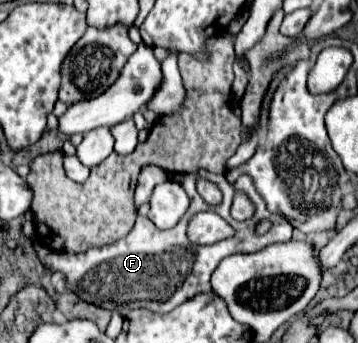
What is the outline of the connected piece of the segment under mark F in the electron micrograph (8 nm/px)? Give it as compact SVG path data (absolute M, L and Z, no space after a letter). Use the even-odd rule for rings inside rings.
M199 170L199 174L207 180L211 180L221 190L223 199L219 206L207 204L197 194L197 188L195 188L197 174L185 174L181 186L187 192L191 204L175 228L159 230L149 218L139 216L135 222L135 228L127 234L127 238L121 238L121 240L107 244L107 246L101 246L101 248L91 248L91 250L81 252L81 254L61 254L57 250L49 250L49 246L37 244L35 252L37 252L39 260L45 264L47 270L61 272L67 280L67 288L89 304L95 304L99 308L111 308L117 312L129 312L133 308L149 308L153 312L163 314L163 312L173 310L181 302L189 300L193 294L211 292L209 290L209 274L213 274L213 270L219 266L221 258L225 258L229 254L255 252L255 250L261 250L269 244L291 240L293 226L289 224L289 220L279 216L279 214L271 214L267 210L263 198L255 192L253 182L247 176L241 176L237 182L230 184L224 175L209 174L207 170ZM237 190L245 192L251 198L251 202L257 204L257 214L249 220L243 220L243 222L233 220L230 214L233 197ZM203 210L217 212L221 218L225 218L237 230L237 236L229 238L229 240L219 240L219 242L209 244L209 246L193 246L195 260L193 260L193 266L189 268L189 240L187 240L185 230L187 230L189 218L197 212L203 212ZM263 218L271 220L273 228L267 234L257 236L255 224Z

